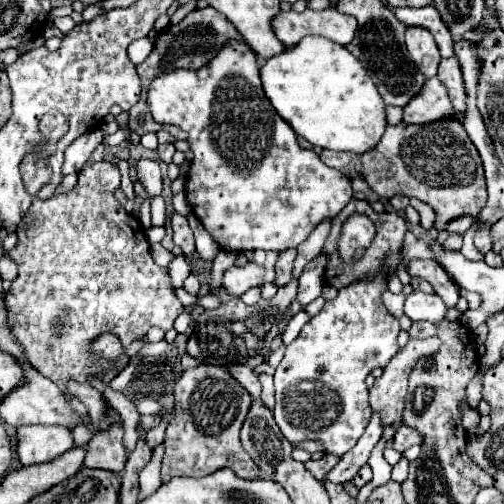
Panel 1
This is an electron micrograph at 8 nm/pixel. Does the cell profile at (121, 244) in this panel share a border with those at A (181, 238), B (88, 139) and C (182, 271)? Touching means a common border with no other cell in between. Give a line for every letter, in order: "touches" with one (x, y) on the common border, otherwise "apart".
A: apart
B: touches (84, 166)
C: touches (170, 277)

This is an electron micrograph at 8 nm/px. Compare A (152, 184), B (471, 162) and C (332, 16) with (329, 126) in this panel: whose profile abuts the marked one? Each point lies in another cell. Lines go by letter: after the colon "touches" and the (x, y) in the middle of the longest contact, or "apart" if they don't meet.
A: apart
B: touches (357, 153)
C: touches (318, 35)

